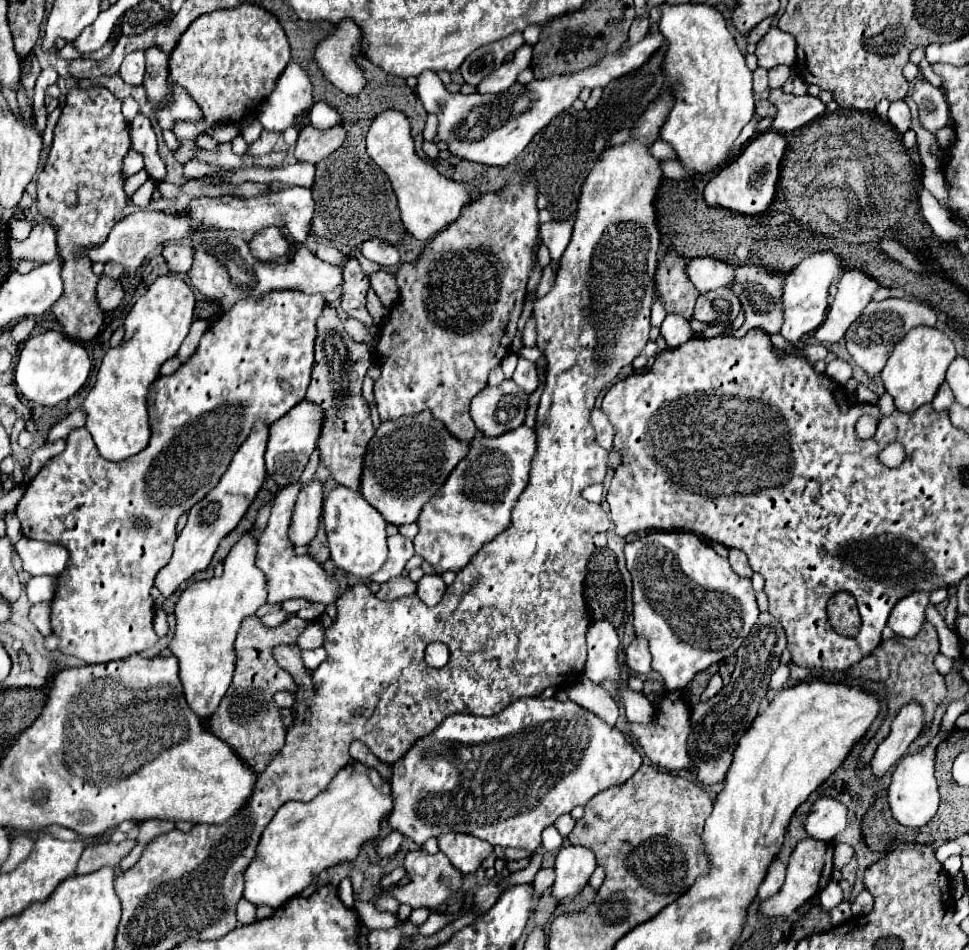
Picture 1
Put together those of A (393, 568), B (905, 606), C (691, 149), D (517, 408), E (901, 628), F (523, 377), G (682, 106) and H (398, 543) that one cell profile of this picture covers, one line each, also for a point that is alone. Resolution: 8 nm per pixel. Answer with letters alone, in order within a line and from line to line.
A H
B E
C G
D
F

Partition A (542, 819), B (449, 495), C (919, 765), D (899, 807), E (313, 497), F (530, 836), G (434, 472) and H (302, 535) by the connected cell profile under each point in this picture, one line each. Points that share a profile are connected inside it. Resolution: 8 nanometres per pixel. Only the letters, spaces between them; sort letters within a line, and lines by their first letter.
A F
B
C D
E H
G

